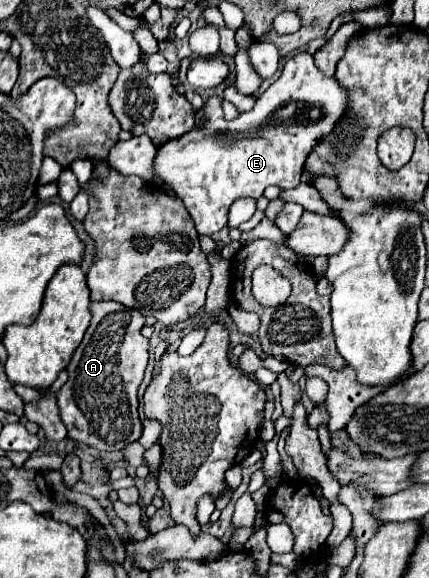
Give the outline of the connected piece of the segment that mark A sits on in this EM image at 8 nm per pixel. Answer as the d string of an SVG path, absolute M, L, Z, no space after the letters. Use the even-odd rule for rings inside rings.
M92 302L90 306L92 322L84 334L82 344L74 352L68 370L68 382L58 392L58 408L64 426L68 428L68 438L94 446L104 452L122 450L128 444L140 440L142 422L138 414L138 386L142 382L144 370L148 366L148 340L140 334L144 326L144 316L138 310L130 310L118 302Z

